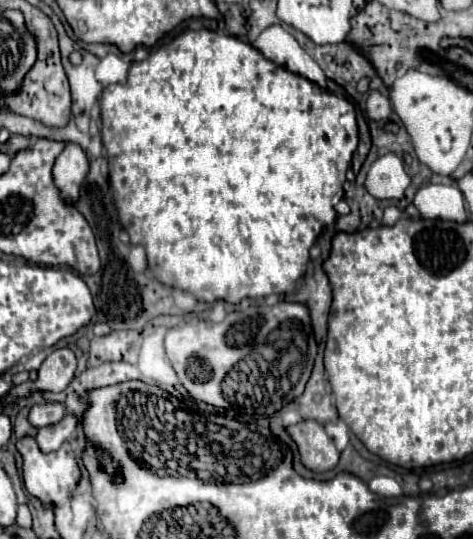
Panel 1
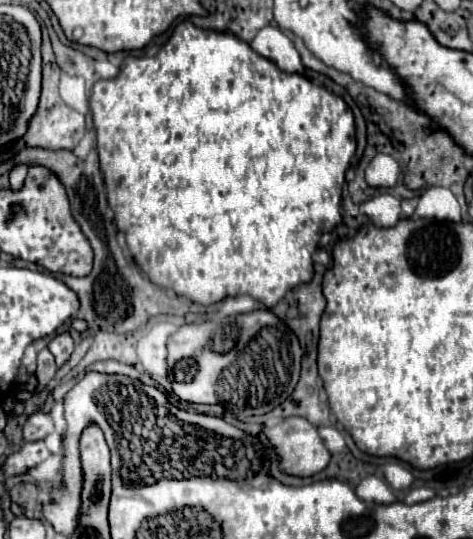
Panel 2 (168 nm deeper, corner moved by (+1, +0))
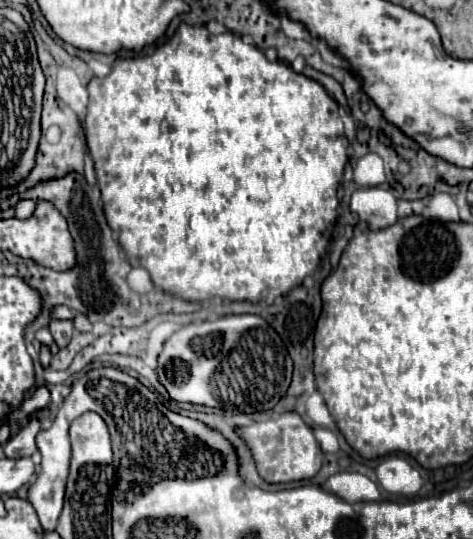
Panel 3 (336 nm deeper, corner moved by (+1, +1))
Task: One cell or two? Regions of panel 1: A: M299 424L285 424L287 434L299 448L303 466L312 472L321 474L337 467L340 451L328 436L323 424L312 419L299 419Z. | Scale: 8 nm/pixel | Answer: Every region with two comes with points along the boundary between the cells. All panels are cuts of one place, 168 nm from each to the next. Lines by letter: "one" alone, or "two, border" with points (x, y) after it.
A: one

